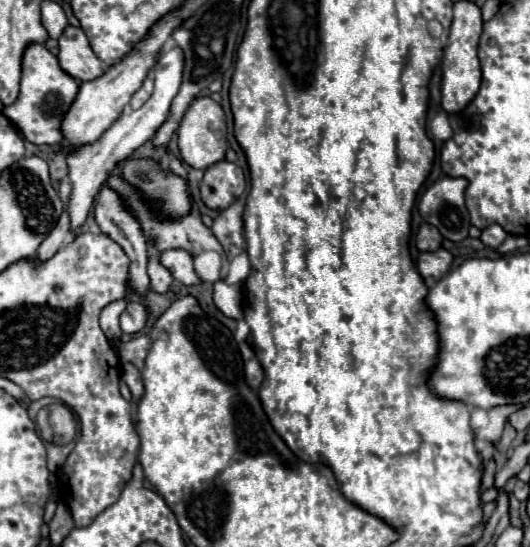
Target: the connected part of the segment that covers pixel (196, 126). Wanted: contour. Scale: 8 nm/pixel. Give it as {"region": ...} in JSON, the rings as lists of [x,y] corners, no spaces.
{"region":[[[197,97],[189,105],[179,125],[179,151],[183,161],[195,169],[207,169],[213,163],[223,161],[225,149],[227,149],[227,125],[221,105],[215,103],[211,97]]]}

